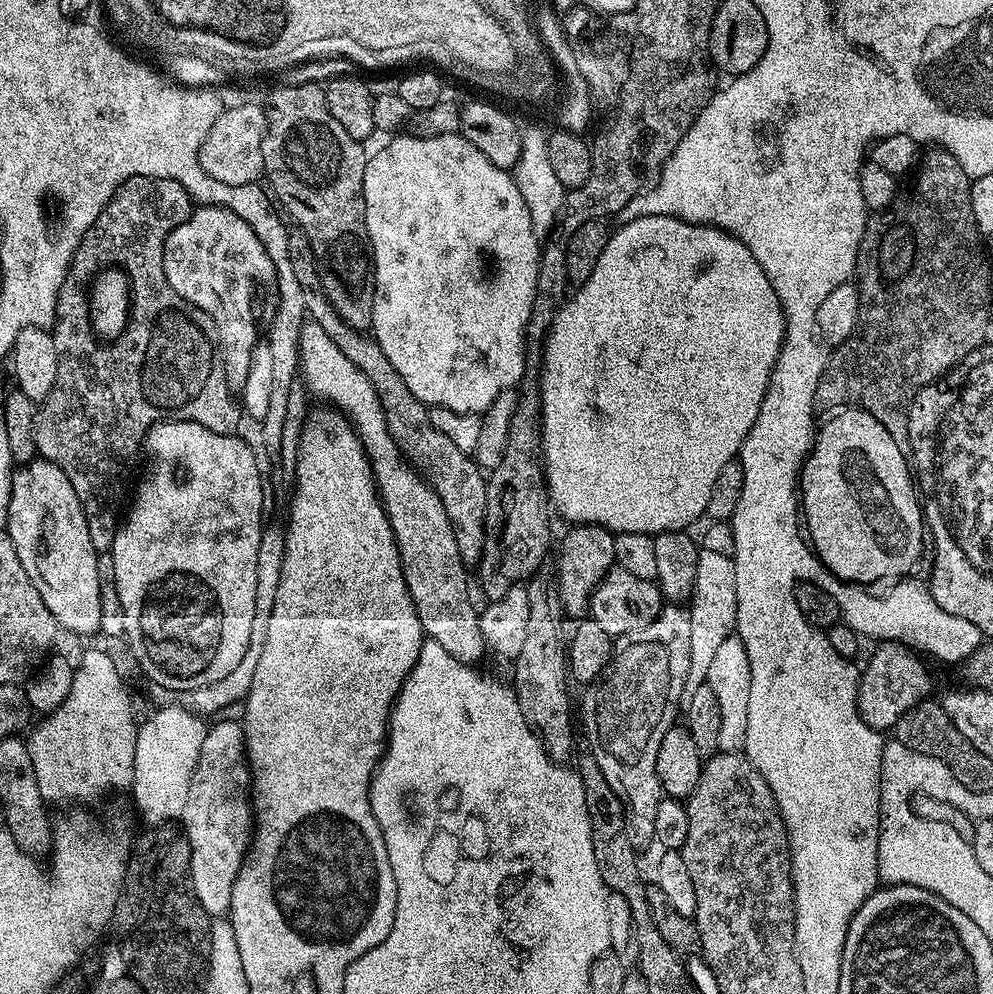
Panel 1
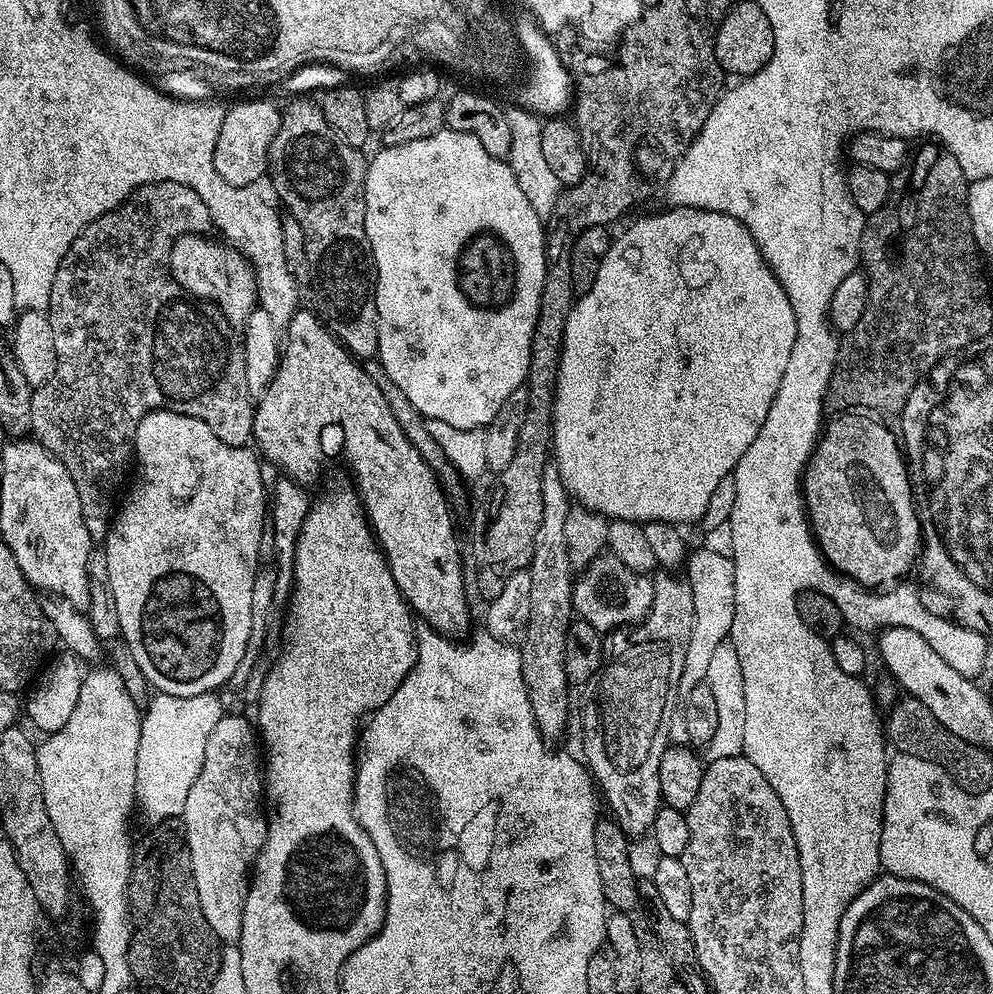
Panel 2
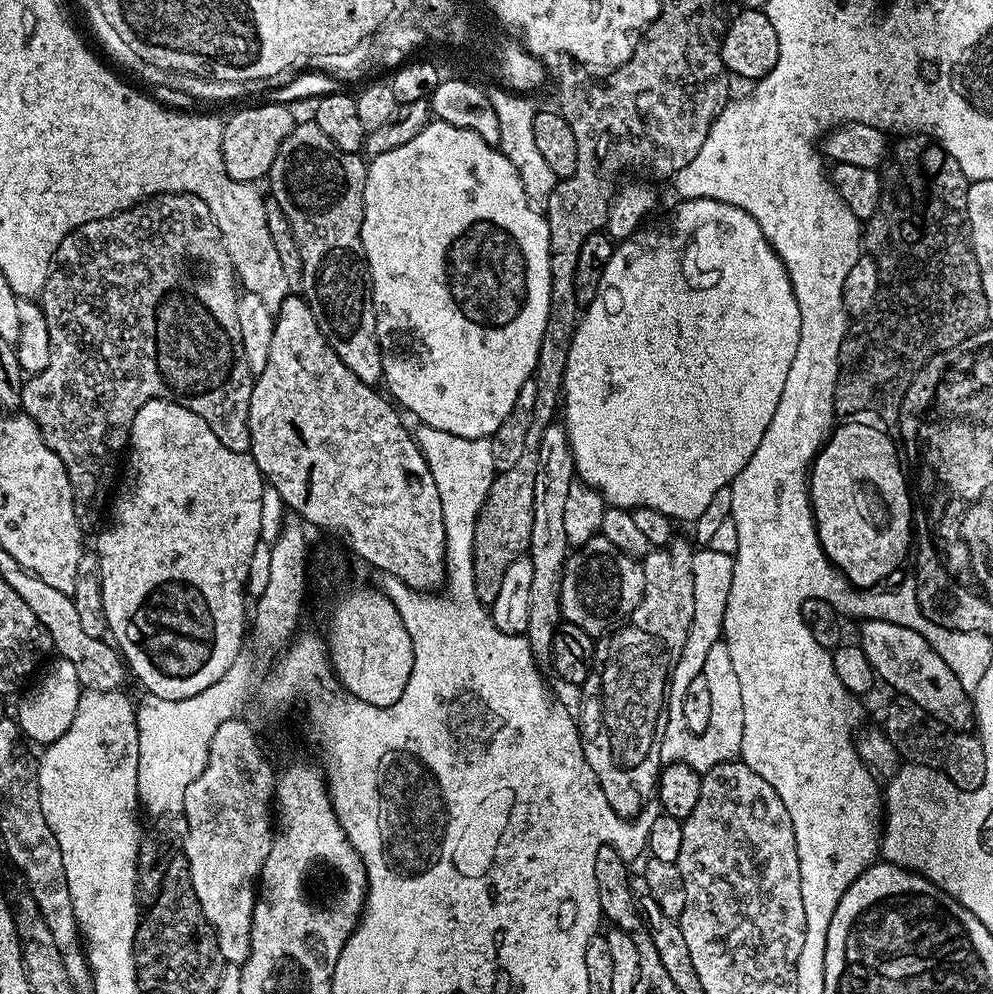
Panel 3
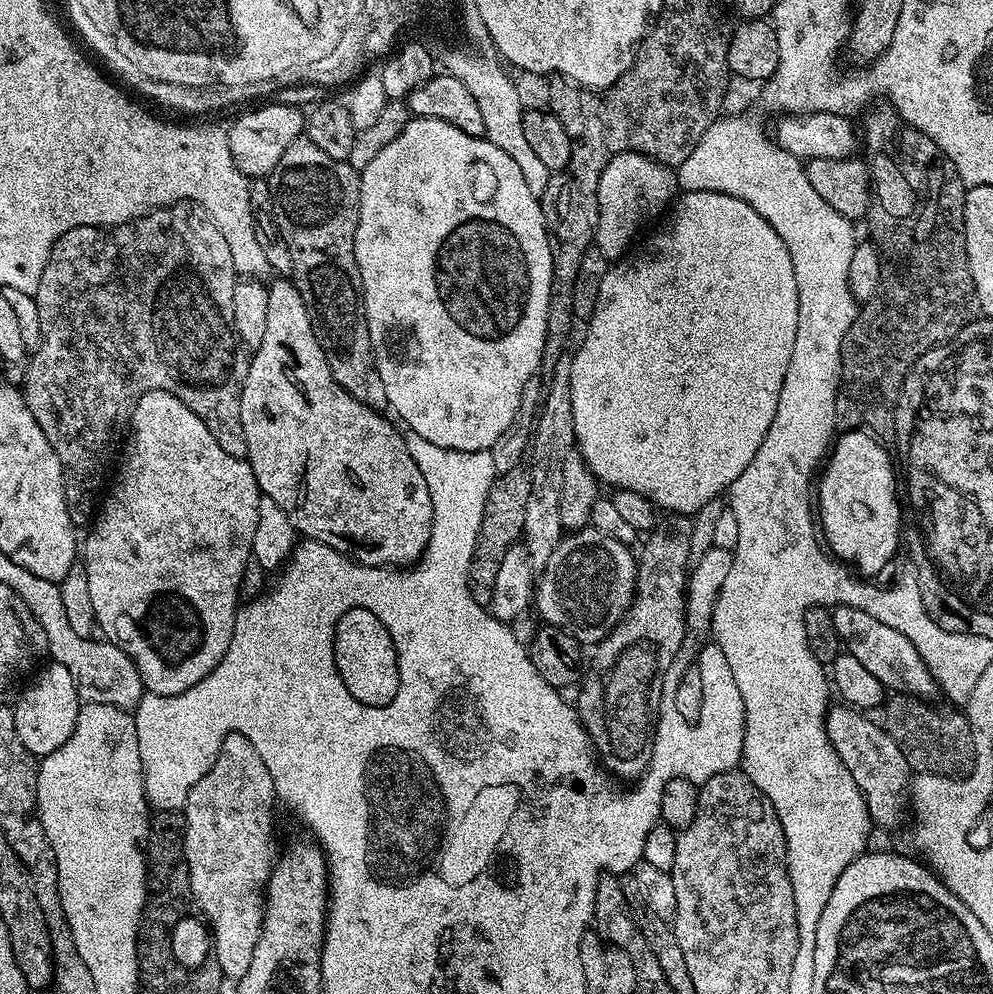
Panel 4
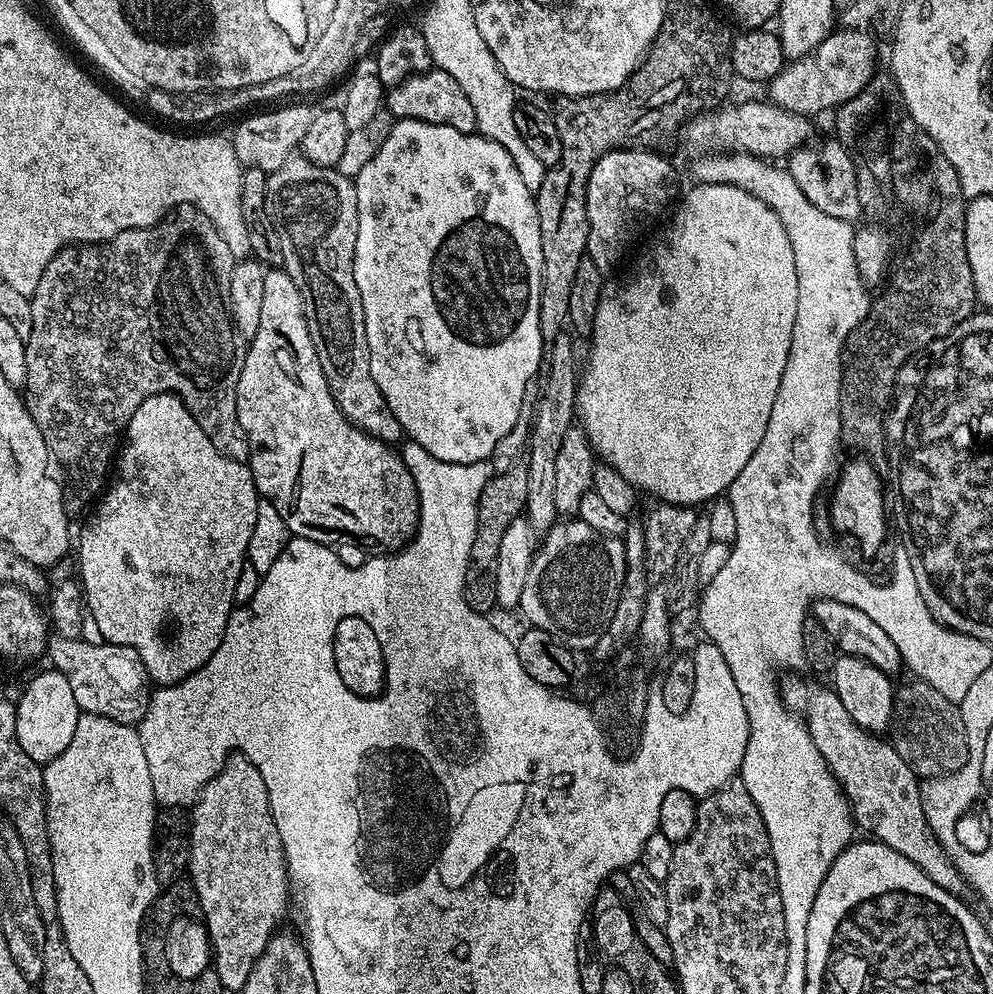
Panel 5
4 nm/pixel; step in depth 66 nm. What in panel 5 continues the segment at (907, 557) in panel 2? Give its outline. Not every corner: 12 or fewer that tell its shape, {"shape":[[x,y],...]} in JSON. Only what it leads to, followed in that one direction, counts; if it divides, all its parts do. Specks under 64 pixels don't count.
{"shape":[[868,458],[835,477],[828,512],[864,552],[890,532],[881,473]]}

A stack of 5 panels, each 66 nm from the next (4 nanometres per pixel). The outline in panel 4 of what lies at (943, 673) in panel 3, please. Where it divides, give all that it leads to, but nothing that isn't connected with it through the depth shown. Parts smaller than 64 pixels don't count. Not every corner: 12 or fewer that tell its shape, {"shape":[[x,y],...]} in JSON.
{"shape":[[854,606],[831,609],[843,651],[889,693],[938,685],[906,634]]}

